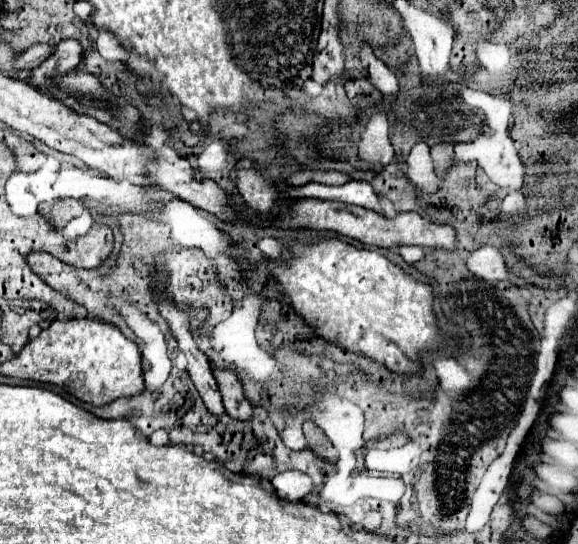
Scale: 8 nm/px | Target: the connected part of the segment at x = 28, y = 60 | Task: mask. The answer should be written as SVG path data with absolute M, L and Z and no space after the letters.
M32 45L30 49L26 49L26 53L22 55L22 59L18 61L16 71L32 71L34 67L38 67L42 61L46 61L56 49L52 45Z

